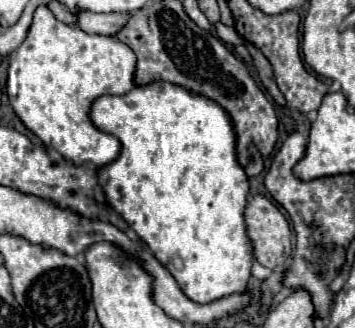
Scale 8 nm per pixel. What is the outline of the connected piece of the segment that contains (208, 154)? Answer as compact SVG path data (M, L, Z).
M157 81L157 83L151 83L151 85L135 87L133 91L129 91L127 95L121 95L121 97L103 95L103 97L95 99L93 105L91 105L91 121L93 121L93 125L97 129L115 135L119 139L119 143L121 143L119 157L97 171L99 185L101 185L103 193L105 193L105 197L107 197L107 203L129 223L129 227L139 235L139 239L149 245L153 255L175 277L175 281L179 283L181 291L191 301L195 301L195 303L211 303L215 299L227 297L231 293L245 291L247 289L247 281L251 277L251 263L253 263L251 243L249 243L249 237L247 237L247 231L245 231L245 221L243 221L243 211L245 211L245 203L247 203L249 183L247 183L247 175L245 175L243 167L237 163L237 157L235 157L235 133L233 133L231 119L227 117L227 111L221 105L215 105L215 101L207 101L207 97L199 97L199 95L187 93L187 89L183 89L179 85Z

